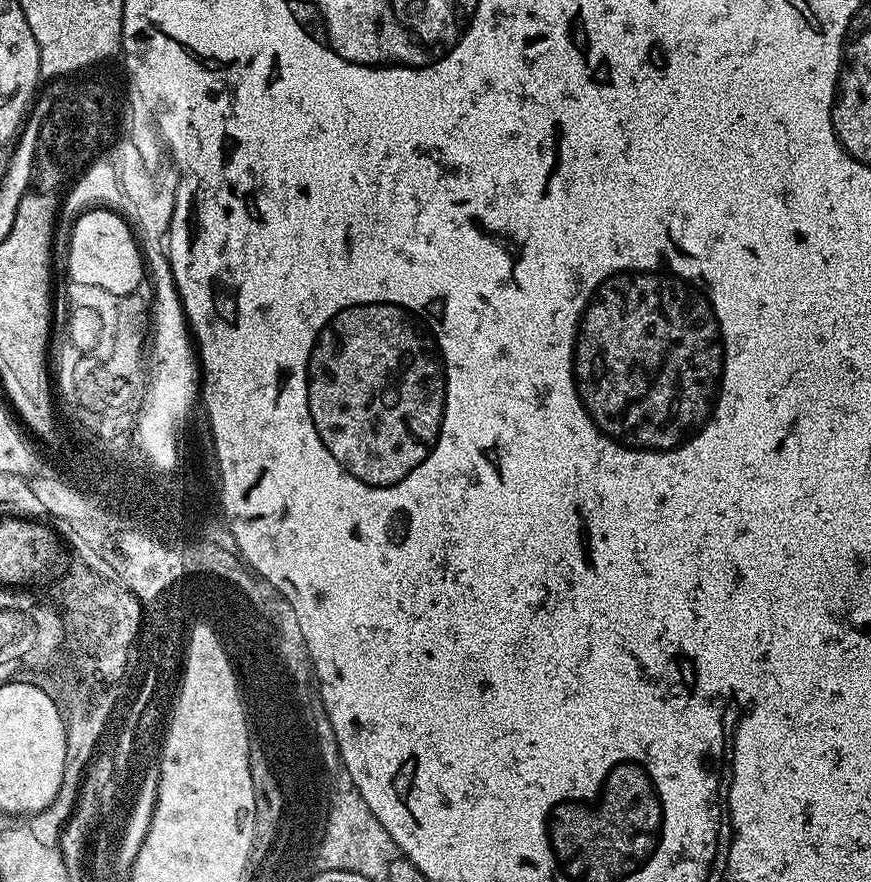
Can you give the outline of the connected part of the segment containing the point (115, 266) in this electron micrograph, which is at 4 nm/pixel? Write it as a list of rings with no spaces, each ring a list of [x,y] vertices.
[[[96,206],[79,215],[66,246],[66,276],[74,276],[78,284],[91,284],[96,288],[110,290],[114,294],[122,294],[122,292],[132,290],[138,282],[138,276],[140,276],[138,261],[142,256],[142,250],[127,219],[116,213],[118,212],[113,209]]]

